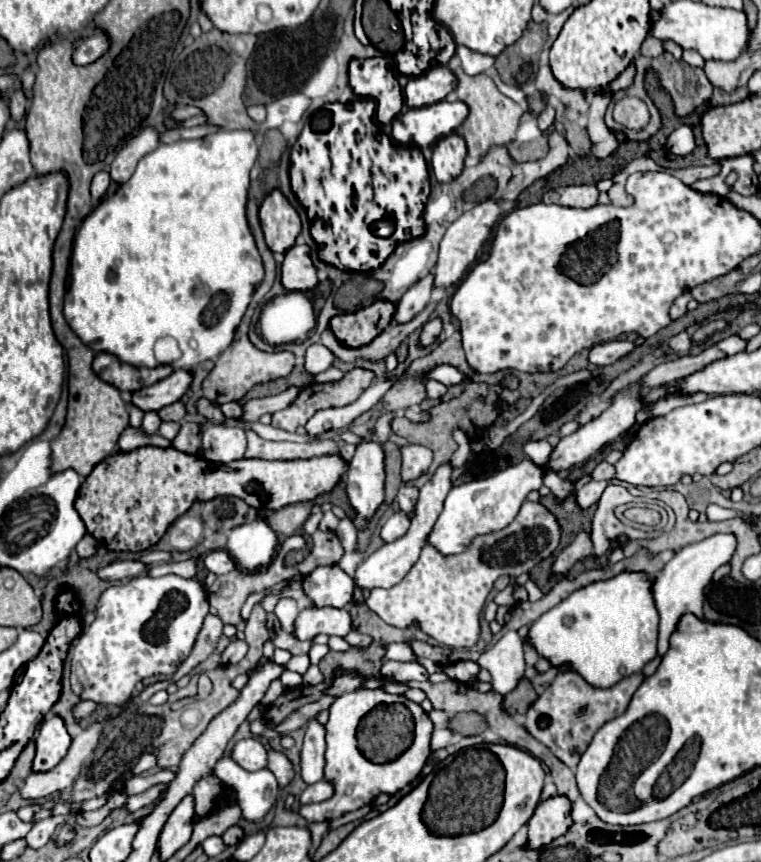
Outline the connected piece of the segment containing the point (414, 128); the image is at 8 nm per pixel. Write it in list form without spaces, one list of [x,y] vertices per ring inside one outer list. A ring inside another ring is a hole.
[[[438,101],[422,109],[408,109],[392,121],[392,137],[402,145],[430,147],[464,123],[468,107],[462,101]]]

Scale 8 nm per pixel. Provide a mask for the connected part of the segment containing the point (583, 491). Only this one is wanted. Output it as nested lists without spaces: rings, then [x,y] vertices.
[[[590,481],[590,483],[586,483],[584,487],[580,487],[578,493],[576,493],[578,507],[588,509],[590,505],[594,505],[594,503],[600,499],[600,495],[604,493],[606,487],[608,487],[608,481]]]

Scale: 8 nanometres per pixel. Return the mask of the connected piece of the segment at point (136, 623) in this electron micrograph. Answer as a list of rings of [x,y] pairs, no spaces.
[[[138,575],[124,585],[114,585],[102,593],[96,605],[96,619],[86,627],[72,649],[72,691],[86,701],[104,705],[122,705],[132,693],[134,685],[144,677],[170,675],[188,657],[194,637],[208,615],[206,593],[196,579],[182,579],[178,575],[148,577]]]

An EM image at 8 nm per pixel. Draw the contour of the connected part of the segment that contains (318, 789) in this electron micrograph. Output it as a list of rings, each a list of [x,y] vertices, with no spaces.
[[[326,779],[314,783],[314,785],[308,785],[304,789],[304,793],[300,795],[300,803],[320,803],[320,801],[326,801],[334,795],[334,785]]]

